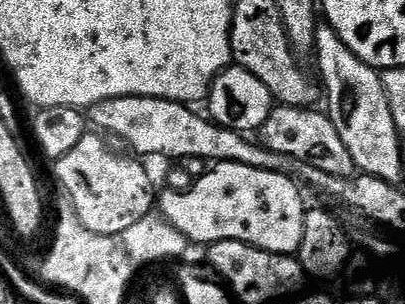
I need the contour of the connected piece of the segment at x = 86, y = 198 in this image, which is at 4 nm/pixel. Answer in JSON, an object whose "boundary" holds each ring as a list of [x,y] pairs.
{"boundary":[[[87,133],[83,139],[76,141],[76,145],[69,153],[64,153],[64,157],[56,160],[56,167],[58,179],[62,182],[71,205],[74,206],[73,218],[80,220],[82,227],[92,233],[121,237],[128,229],[128,225],[136,225],[138,219],[155,210],[156,190],[154,191],[154,183],[150,180],[150,175],[142,164],[145,162],[141,158],[131,157],[129,154],[117,155],[105,141],[107,142],[101,134]]]}

